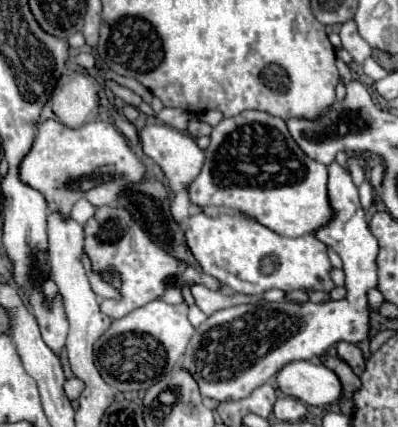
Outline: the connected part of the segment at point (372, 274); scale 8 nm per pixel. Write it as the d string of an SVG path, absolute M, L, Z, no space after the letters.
M337 161L329 165L327 189L331 197L331 207L335 209L335 217L331 225L319 229L315 237L319 241L327 241L337 253L341 253L347 289L345 299L329 299L325 303L257 301L219 309L209 315L207 321L195 329L195 335L191 337L181 361L181 369L193 375L203 397L211 397L217 401L243 399L259 385L273 379L277 371L291 361L319 357L339 341L361 343L369 337L371 319L367 293L377 285L377 239L367 227L351 173Z

